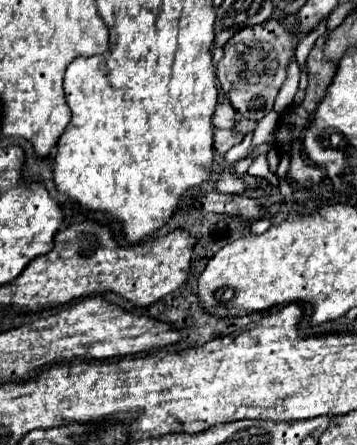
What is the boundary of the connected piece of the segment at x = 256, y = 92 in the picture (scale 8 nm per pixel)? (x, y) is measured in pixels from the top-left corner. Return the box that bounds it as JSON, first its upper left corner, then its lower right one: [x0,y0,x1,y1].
[217,19,295,121]

